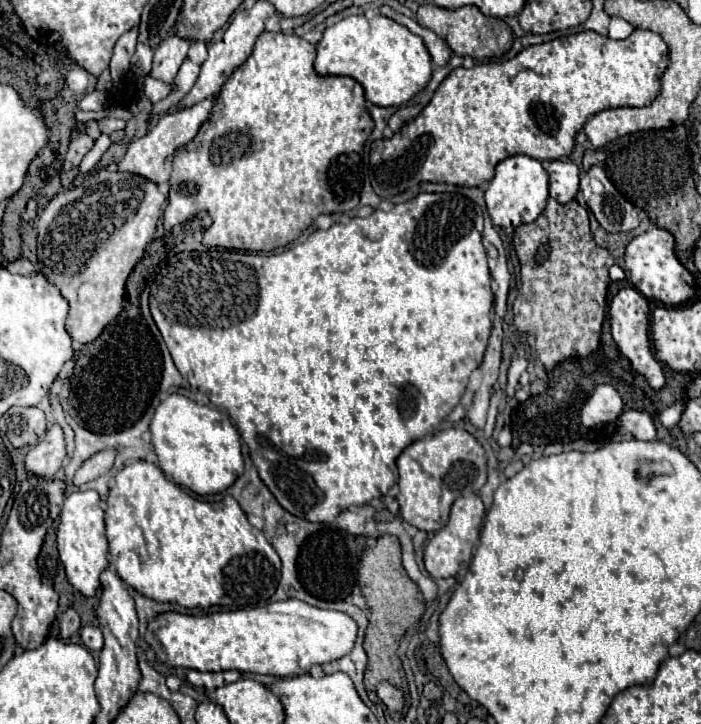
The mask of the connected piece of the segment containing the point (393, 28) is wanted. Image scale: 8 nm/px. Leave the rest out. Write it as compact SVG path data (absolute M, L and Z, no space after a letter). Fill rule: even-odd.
M348 16L338 24L324 30L322 40L316 44L314 68L320 76L350 76L362 84L366 100L376 106L402 106L414 94L418 94L432 76L432 60L420 36L414 36L406 26L386 18L386 16Z

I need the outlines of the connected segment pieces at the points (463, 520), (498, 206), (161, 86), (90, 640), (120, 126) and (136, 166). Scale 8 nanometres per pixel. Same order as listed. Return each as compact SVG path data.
M476 494L460 496L454 500L448 524L442 530L438 530L424 548L424 566L432 578L456 576L462 560L464 560L464 564L468 564L472 560L472 548L478 542L482 520L484 520L484 504Z
M510 156L496 166L496 174L486 188L486 208L496 226L520 226L534 222L548 200L548 174L542 164L528 156Z
M150 74L144 76L142 94L144 94L152 104L156 104L156 102L164 100L166 96L170 96L172 90L174 90L174 84L166 84L166 82L162 82L162 80L154 80Z
M86 626L80 630L80 638L84 642L84 646L92 652L100 652L102 650L102 632L96 626Z
M102 118L102 120L100 120L100 130L106 132L106 134L112 134L112 132L116 132L116 130L124 130L126 124L128 124L128 120L116 120L116 118L110 120L110 118Z
M208 98L208 100L202 100L202 102L194 104L192 108L164 114L164 116L158 120L158 124L148 130L146 136L134 140L134 142L128 146L124 158L118 162L118 170L120 170L120 172L140 174L140 176L148 178L148 180L154 182L154 184L164 184L164 182L168 182L168 180L170 180L170 172L172 172L172 156L174 156L176 148L188 144L188 142L196 136L200 124L202 124L202 122L208 118L208 114L210 114L212 102L214 102L214 98Z

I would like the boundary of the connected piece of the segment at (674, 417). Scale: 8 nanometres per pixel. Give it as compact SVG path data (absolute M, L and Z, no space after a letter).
M674 402L672 406L668 406L666 410L660 412L660 420L666 428L674 428L680 420L680 414L682 414L682 408L684 408L684 402Z

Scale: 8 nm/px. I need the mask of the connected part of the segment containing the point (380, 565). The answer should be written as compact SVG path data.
M380 536L374 548L366 548L360 558L358 568L358 586L362 590L362 596L366 598L366 604L370 608L370 622L364 636L364 648L368 656L366 676L364 676L364 688L372 702L380 702L374 694L376 684L386 680L396 688L404 688L404 670L402 662L396 656L398 640L406 634L406 630L420 620L424 612L424 598L418 590L418 586L408 578L406 570L400 562L400 542L396 536Z

